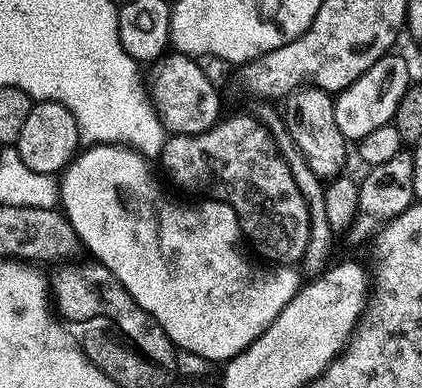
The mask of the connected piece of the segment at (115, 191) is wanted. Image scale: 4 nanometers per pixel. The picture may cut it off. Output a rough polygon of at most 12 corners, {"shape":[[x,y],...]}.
{"shape":[[89,146],[61,210],[175,348],[229,361],[300,289],[236,213]]}

